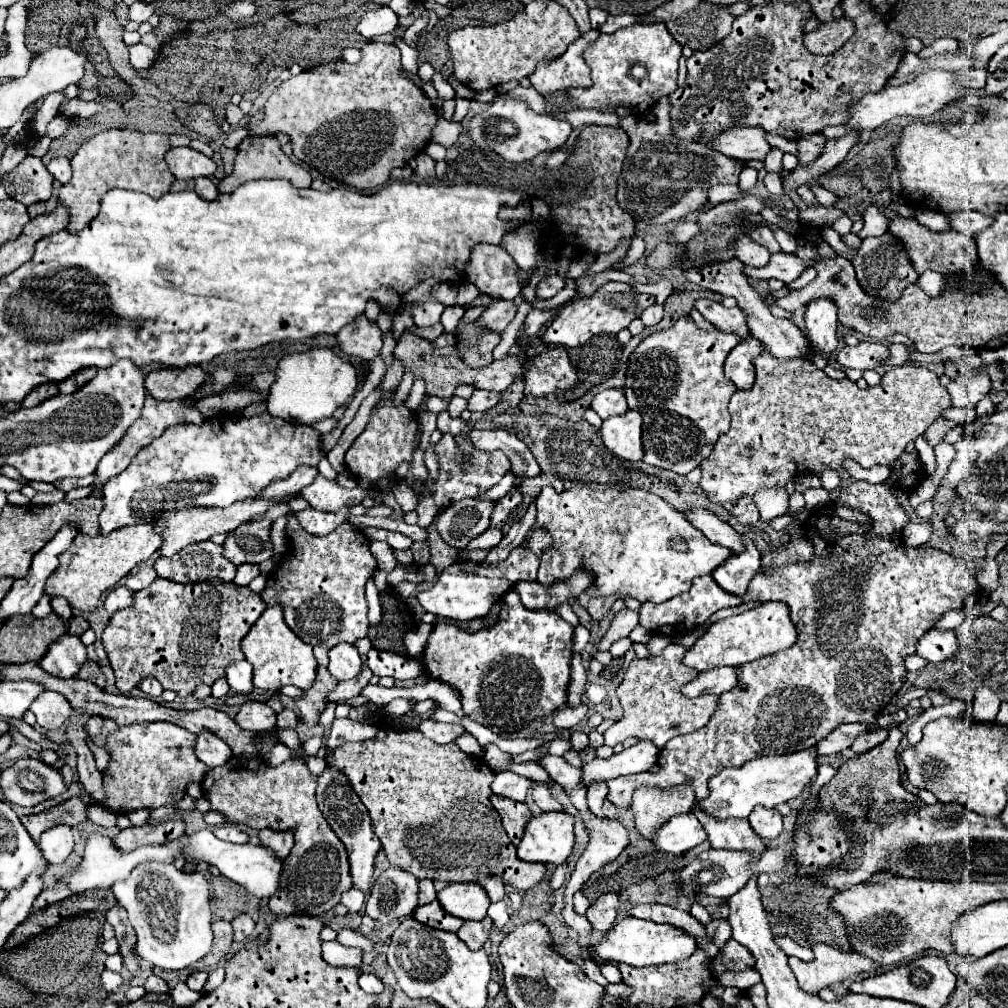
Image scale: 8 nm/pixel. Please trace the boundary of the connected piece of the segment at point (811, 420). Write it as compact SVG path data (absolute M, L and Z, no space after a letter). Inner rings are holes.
M765 351L761 357L755 359L755 371L757 371L757 377L755 377L755 385L751 389L745 389L745 391L737 391L731 401L729 401L729 413L731 413L731 429L729 433L725 433L725 437L721 437L721 441L717 441L713 453L701 463L701 469L703 469L703 477L699 481L699 487L709 495L709 499L713 503L719 503L721 507L725 507L729 513L733 513L737 517L739 523L745 523L745 525L755 525L759 521L759 511L753 503L753 493L761 487L775 487L775 485L785 485L789 477L797 473L817 473L819 469L823 467L831 467L831 469L839 469L841 467L841 461L845 457L853 457L859 465L863 465L865 469L873 467L873 465L891 465L907 447L909 441L915 441L939 415L943 409L947 409L951 405L951 397L947 393L947 389L941 385L939 381L939 375L927 367L917 367L917 365L901 365L901 367L893 367L891 371L887 371L881 379L881 385L875 385L875 387L867 387L867 389L859 389L853 381L849 379L831 379L827 377L821 369L817 369L813 363L799 363L799 361L777 361L769 351Z

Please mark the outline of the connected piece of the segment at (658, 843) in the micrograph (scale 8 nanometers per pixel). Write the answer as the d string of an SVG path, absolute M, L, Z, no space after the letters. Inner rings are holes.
M693 811L671 817L653 833L653 845L663 853L673 853L673 855L685 853L703 843L705 839L707 833L703 825L697 821Z

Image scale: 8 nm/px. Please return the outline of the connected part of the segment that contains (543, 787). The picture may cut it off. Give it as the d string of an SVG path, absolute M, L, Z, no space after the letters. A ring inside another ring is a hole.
M531 781L531 793L533 793L533 801L537 803L537 807L541 811L561 811L561 803L557 799L551 797L547 783L543 781Z

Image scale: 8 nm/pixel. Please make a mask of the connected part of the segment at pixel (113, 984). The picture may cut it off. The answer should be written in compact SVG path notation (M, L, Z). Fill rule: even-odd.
M105 969L105 971L101 973L101 985L103 985L107 991L115 991L115 989L121 985L121 975Z

